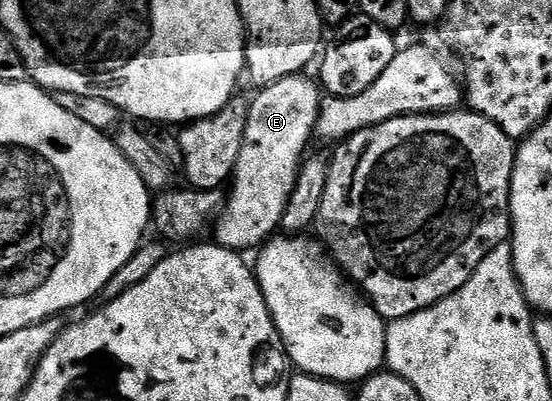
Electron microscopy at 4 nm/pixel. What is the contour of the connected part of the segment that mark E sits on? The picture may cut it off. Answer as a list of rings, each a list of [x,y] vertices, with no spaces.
[[[307,75],[277,79],[277,83],[262,86],[256,92],[259,94],[253,99],[250,98],[247,107],[245,143],[241,143],[241,155],[237,155],[237,167],[231,175],[223,212],[213,225],[214,244],[236,251],[244,251],[243,249],[255,251],[276,236],[277,230],[282,226],[289,195],[293,195],[299,166],[303,164],[305,154],[308,152],[307,144],[313,141],[315,123],[319,118],[321,89],[312,78],[311,81]]]

